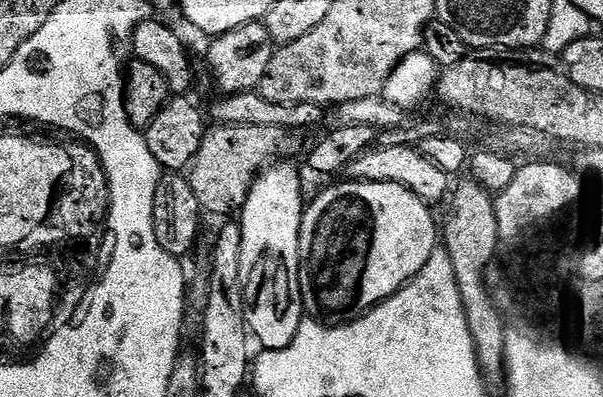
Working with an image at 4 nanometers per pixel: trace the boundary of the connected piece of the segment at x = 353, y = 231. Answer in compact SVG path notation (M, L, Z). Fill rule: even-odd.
M343 179L340 185L331 185L324 193L315 197L315 202L308 204L303 210L303 222L299 232L299 293L303 297L303 312L312 321L320 325L334 327L345 325L348 321L356 321L358 317L368 313L374 305L380 305L385 299L389 299L400 287L406 285L429 263L429 259L437 252L437 221L431 218L428 204L420 200L415 193L395 183L369 183L368 181L352 181Z

